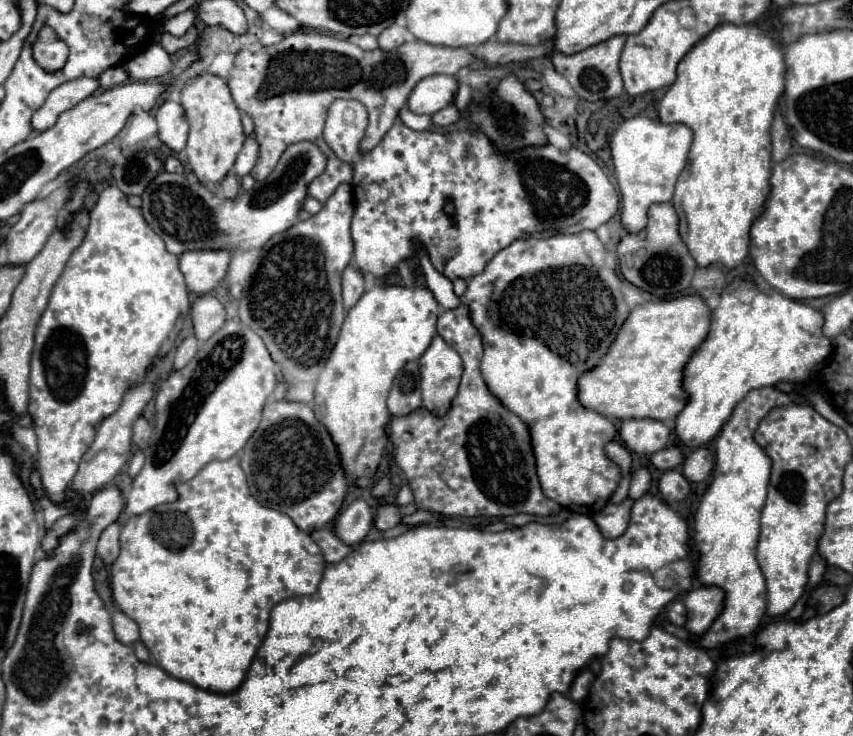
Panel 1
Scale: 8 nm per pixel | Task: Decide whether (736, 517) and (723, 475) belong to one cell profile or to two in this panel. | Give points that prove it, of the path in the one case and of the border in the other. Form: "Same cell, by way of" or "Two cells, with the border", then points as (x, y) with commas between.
Same cell, by way of (726, 496)

